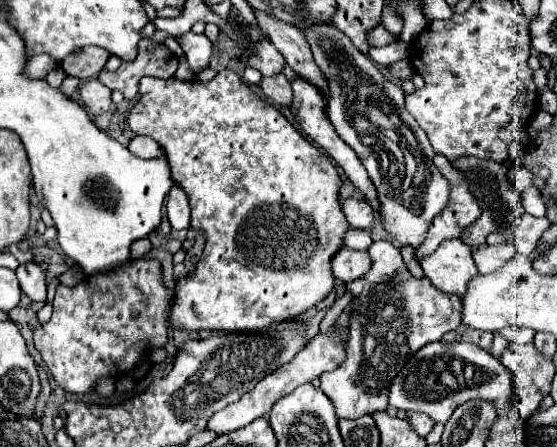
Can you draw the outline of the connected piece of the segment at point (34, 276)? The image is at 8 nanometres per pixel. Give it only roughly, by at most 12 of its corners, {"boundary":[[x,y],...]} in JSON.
{"boundary":[[47,263],[17,267],[21,291],[31,301],[47,297]]}

